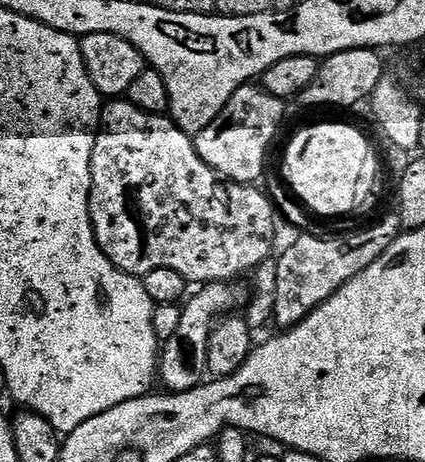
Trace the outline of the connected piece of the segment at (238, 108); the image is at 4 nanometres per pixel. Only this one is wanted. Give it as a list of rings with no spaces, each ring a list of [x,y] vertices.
[[[259,84],[240,85],[220,114],[201,133],[195,134],[198,155],[225,181],[237,181],[240,185],[259,182],[268,161],[268,148],[284,121],[284,109],[286,103]]]

